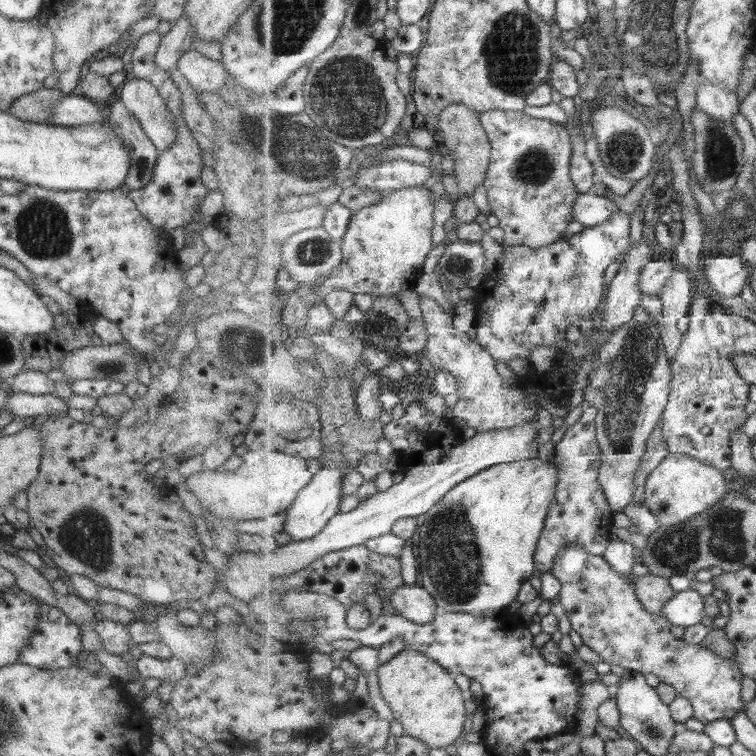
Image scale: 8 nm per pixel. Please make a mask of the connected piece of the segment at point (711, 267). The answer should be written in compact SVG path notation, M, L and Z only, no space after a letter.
M717 256L704 262L704 274L722 297L740 296L750 280L750 268L741 256Z

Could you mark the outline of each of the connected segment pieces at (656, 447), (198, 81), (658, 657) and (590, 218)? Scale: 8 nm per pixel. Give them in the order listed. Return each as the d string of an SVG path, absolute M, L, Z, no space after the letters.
M659 420L647 442L647 454L643 458L642 467L639 468L639 473L635 475L636 491L634 500L632 500L633 503L645 503L645 485L647 485L647 480L649 480L651 472L653 472L653 470L655 470L670 453L662 428L663 423Z
M194 48L185 51L179 58L176 68L185 77L188 84L198 92L213 92L229 76L220 61L201 55Z
M570 544L556 556L551 572L562 582L558 600L565 608L572 629L603 662L622 667L626 673L641 671L643 675L657 676L661 682L673 687L677 696L683 696L691 702L694 717L706 726L717 720L732 720L743 710L743 706L745 708L745 702L741 698L744 675L735 658L725 659L702 644L689 644L682 638L675 638L671 634L672 622L663 614L647 612L642 601L638 599L633 582L627 576L615 572L604 556L587 552L580 544Z
M592 192L580 194L575 200L575 221L583 227L592 228L605 224L613 214L617 214L617 206L609 198L597 196Z

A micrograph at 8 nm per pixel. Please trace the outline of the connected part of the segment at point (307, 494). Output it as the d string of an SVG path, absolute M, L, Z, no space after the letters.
M316 468L314 479L311 480L311 484L307 485L295 500L293 506L287 511L289 514L286 520L284 536L291 536L293 540L306 541L307 539L317 536L323 529L329 524L330 520L337 516L341 510L342 500L344 499L343 494L343 472L339 472L339 469L325 469Z

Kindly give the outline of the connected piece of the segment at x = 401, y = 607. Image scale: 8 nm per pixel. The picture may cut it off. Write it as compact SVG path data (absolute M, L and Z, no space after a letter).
M404 585L384 599L384 604L395 613L417 624L429 624L435 620L437 606L433 595L423 586Z

